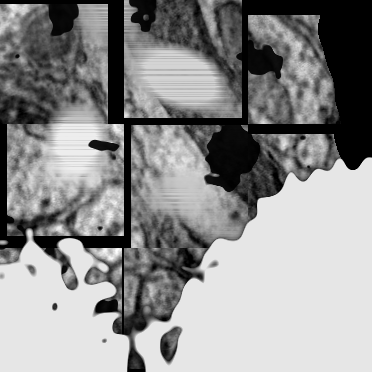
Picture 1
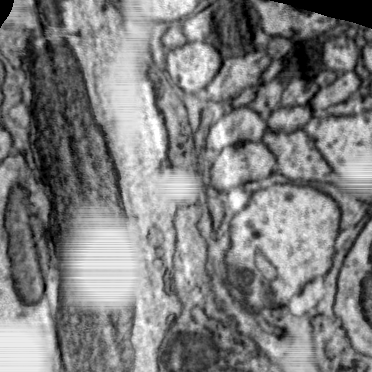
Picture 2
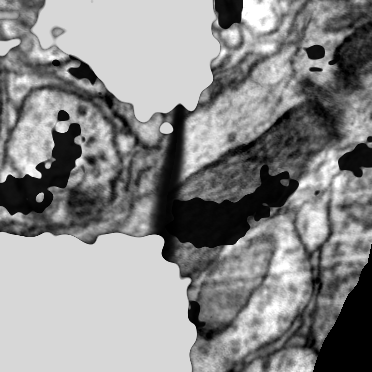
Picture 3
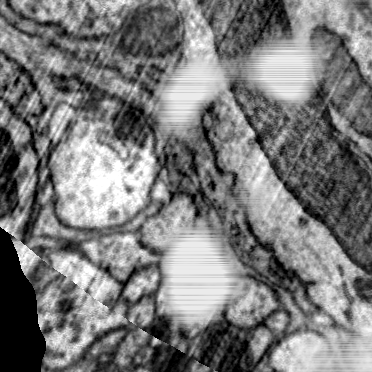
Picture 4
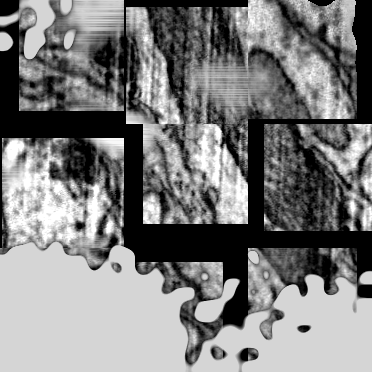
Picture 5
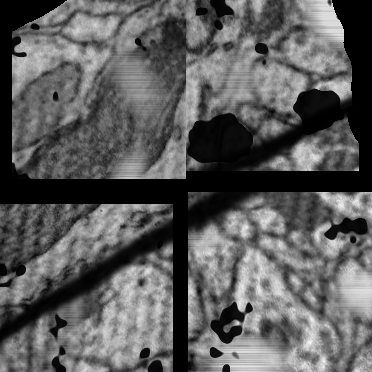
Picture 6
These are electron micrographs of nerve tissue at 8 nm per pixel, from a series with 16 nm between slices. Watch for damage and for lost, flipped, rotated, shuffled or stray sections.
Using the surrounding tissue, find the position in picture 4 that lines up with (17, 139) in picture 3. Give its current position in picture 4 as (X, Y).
(57, 171)

